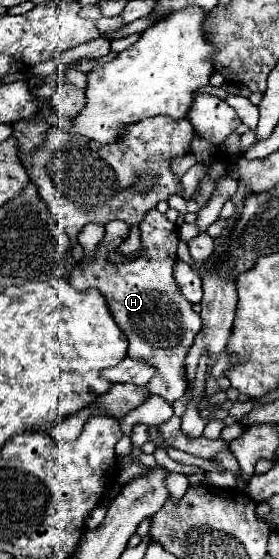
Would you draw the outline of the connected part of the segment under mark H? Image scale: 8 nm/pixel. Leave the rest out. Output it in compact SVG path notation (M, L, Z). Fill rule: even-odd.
M153 208L149 210L149 214L145 214L139 230L145 254L133 258L131 262L113 264L109 262L109 252L115 250L117 238L125 238L125 222L107 222L105 236L95 250L95 258L89 262L79 262L73 268L69 282L77 290L97 288L105 296L117 326L121 326L121 332L129 340L127 356L133 360L143 360L157 370L157 374L149 380L149 394L157 394L173 404L187 392L185 354L189 352L195 334L201 330L201 318L191 310L191 302L181 294L173 280L179 242L177 226L169 222L167 216L157 208Z

